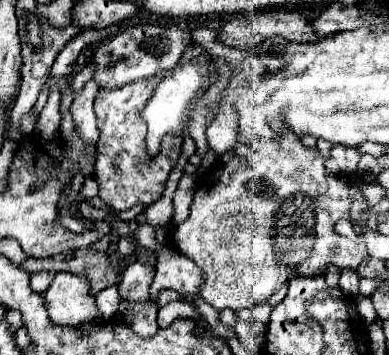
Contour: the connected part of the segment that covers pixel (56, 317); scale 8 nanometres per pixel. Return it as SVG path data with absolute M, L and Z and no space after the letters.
M58 272L44 296L48 300L50 320L58 326L80 326L100 318L86 276Z

